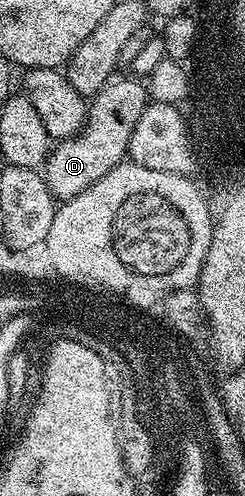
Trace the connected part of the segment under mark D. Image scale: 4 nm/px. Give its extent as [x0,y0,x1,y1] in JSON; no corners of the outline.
[42,78,150,200]

